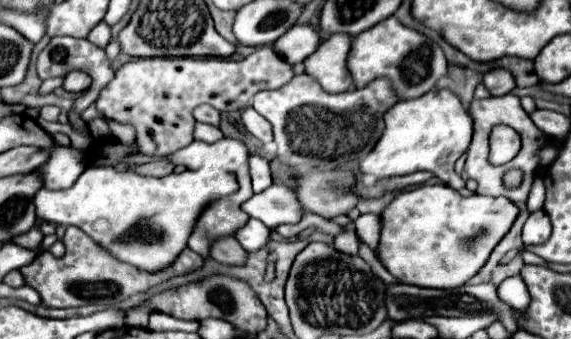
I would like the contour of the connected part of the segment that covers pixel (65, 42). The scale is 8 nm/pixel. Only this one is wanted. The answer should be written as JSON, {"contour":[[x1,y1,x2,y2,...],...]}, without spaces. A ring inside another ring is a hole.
{"contour":[[56,36,50,40,50,44,40,52,38,56,38,62,36,62,36,68,38,68,38,76,42,80,46,78,64,78,68,72,72,70,84,70,86,74,92,76,92,86,90,86,90,92,92,96,84,100,84,108,88,108,100,94,100,90,112,80,114,76,114,70,112,70,112,60,108,60,106,52,102,48,96,48,92,42,88,40,78,40,78,38,70,38,70,36]]}

